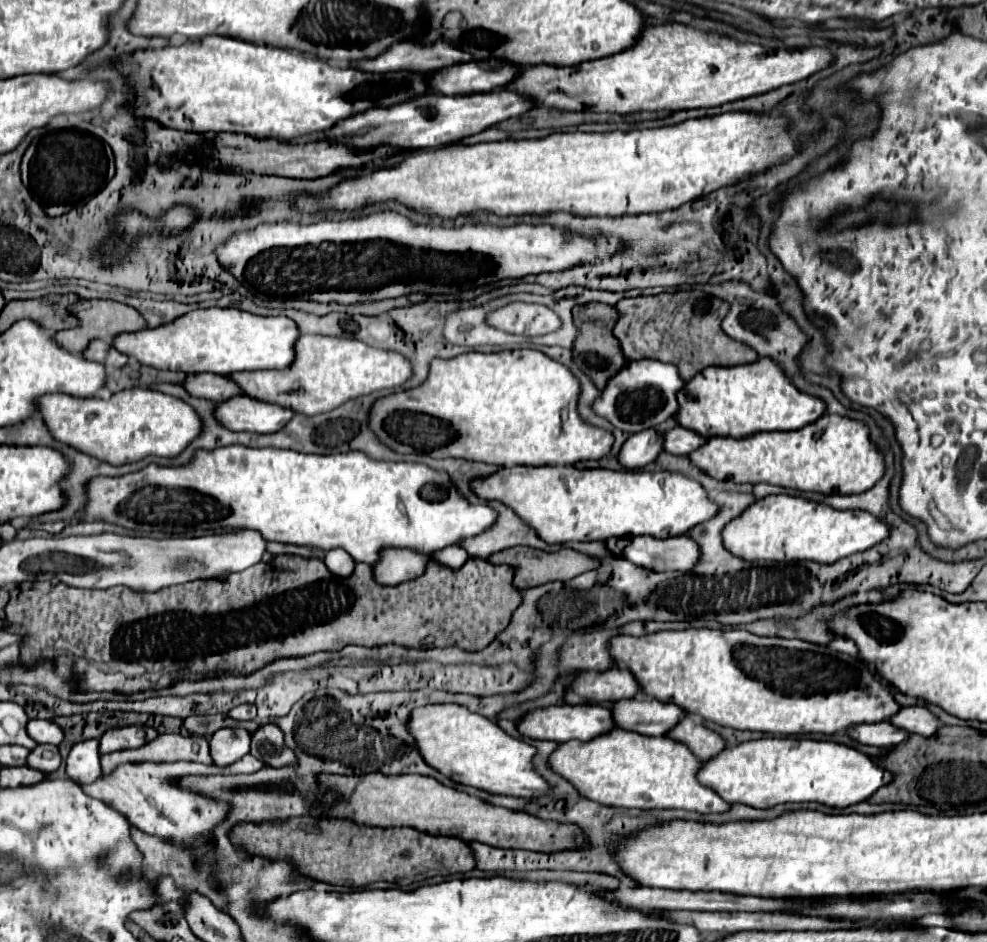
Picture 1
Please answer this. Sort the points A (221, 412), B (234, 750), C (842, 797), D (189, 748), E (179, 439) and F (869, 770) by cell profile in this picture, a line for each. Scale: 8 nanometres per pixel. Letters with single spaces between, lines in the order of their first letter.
A
B
C F
D
E

